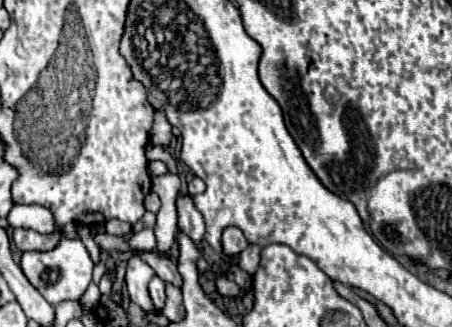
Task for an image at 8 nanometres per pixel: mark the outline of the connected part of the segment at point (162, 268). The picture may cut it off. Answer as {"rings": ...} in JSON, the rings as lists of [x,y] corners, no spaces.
{"rings":[[[139,251],[139,257],[153,267],[153,271],[157,273],[157,277],[161,277],[167,283],[173,283],[177,287],[181,287],[181,275],[177,273],[177,265],[171,263],[167,257],[161,257],[157,251]]]}

